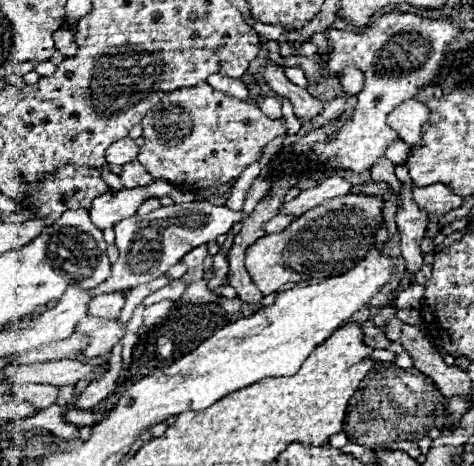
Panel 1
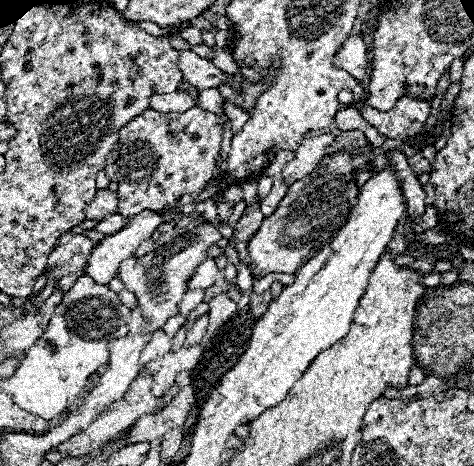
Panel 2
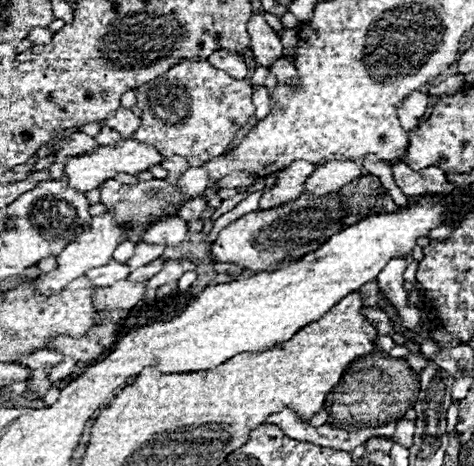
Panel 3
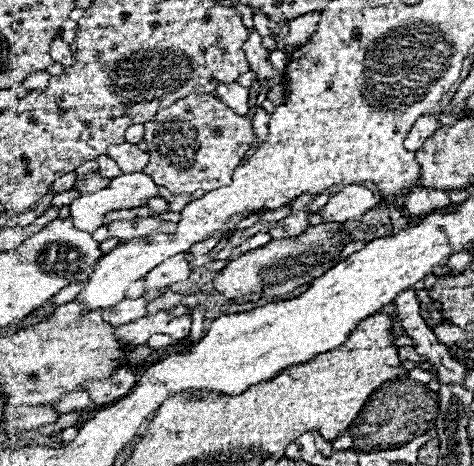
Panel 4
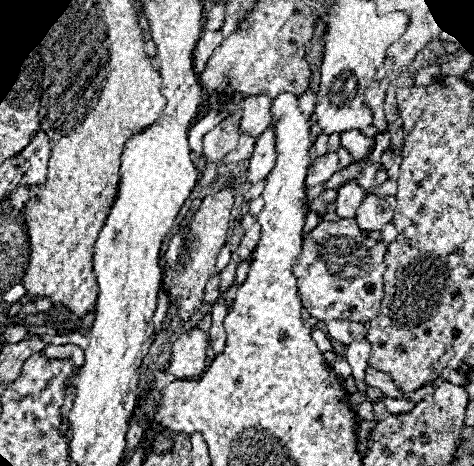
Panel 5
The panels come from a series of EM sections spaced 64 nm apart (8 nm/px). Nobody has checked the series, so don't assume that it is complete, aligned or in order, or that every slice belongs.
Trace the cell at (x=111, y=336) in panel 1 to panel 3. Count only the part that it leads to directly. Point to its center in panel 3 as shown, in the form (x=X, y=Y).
(x=123, y=295)

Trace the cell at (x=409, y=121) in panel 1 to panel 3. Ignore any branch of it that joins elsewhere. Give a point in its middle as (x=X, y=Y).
(x=410, y=113)

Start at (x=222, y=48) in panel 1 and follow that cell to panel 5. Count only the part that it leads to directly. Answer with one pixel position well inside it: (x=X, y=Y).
(x=441, y=309)

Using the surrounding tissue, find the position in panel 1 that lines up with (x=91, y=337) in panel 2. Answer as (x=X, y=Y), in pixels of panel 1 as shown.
(x=61, y=267)

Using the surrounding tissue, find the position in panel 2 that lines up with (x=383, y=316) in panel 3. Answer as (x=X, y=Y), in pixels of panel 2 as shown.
(x=427, y=251)

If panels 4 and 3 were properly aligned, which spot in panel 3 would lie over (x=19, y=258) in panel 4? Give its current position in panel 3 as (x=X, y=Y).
(x=9, y=212)

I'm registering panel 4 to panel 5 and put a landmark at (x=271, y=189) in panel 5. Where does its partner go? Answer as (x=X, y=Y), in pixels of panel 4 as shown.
(x=178, y=248)

